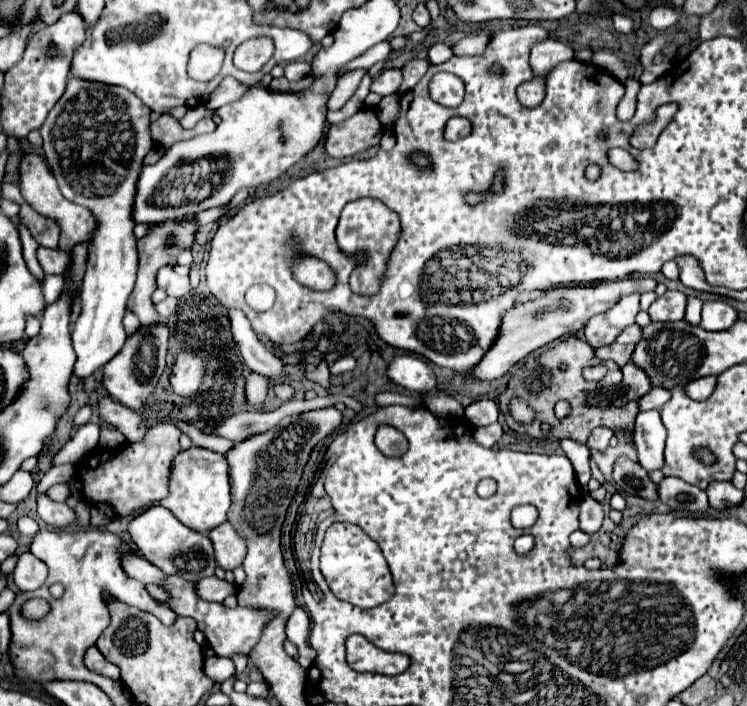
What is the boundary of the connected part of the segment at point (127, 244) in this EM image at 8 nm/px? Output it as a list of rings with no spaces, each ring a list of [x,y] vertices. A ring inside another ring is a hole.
[[[74,76],[68,80],[66,92],[50,110],[40,134],[44,138],[44,156],[46,162],[58,180],[60,192],[72,200],[88,208],[94,216],[96,228],[92,232],[92,240],[88,244],[88,268],[84,272],[84,286],[82,286],[82,314],[72,328],[72,344],[78,356],[74,374],[84,378],[90,376],[94,370],[110,362],[126,342],[122,318],[126,312],[126,300],[134,288],[136,270],[138,270],[138,252],[136,244],[138,238],[134,234],[136,222],[132,220],[132,200],[136,198],[136,180],[140,178],[140,168],[144,156],[156,146],[152,144],[150,128],[150,108],[132,92],[120,86],[96,84],[90,80],[76,80]]]

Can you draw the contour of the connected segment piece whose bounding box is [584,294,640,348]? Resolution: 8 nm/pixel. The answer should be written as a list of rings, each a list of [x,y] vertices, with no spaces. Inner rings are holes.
[[[640,294],[624,296],[608,312],[588,320],[588,324],[584,328],[586,342],[592,348],[598,348],[598,346],[604,346],[604,344],[612,344],[614,338],[618,336],[618,332],[624,326],[634,324],[634,318],[636,318],[638,312],[640,312]]]

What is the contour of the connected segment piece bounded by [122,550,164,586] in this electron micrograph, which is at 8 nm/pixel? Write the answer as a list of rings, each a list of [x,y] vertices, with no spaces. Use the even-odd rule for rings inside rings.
[[[136,550],[126,552],[126,556],[122,556],[122,560],[124,560],[124,572],[128,572],[128,576],[132,576],[144,584],[158,586],[164,578],[164,572],[160,572],[156,566],[152,566],[148,560],[144,560]]]

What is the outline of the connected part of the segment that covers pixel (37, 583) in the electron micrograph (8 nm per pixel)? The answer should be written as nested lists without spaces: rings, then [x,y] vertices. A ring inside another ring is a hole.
[[[22,552],[18,556],[18,564],[12,572],[12,578],[18,586],[18,590],[36,590],[46,582],[48,568],[42,560],[32,556],[32,552]]]

